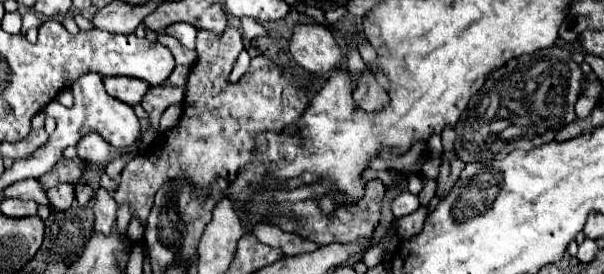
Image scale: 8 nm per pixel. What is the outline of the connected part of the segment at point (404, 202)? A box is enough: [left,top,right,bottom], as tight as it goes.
[391,191,419,219]

